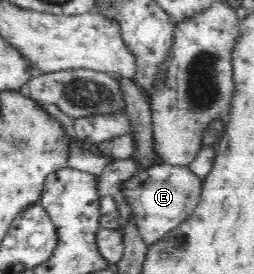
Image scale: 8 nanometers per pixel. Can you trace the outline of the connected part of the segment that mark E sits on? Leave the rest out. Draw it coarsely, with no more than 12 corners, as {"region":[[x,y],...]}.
{"region":[[159,162],[121,185],[150,246],[190,218],[203,180]]}

